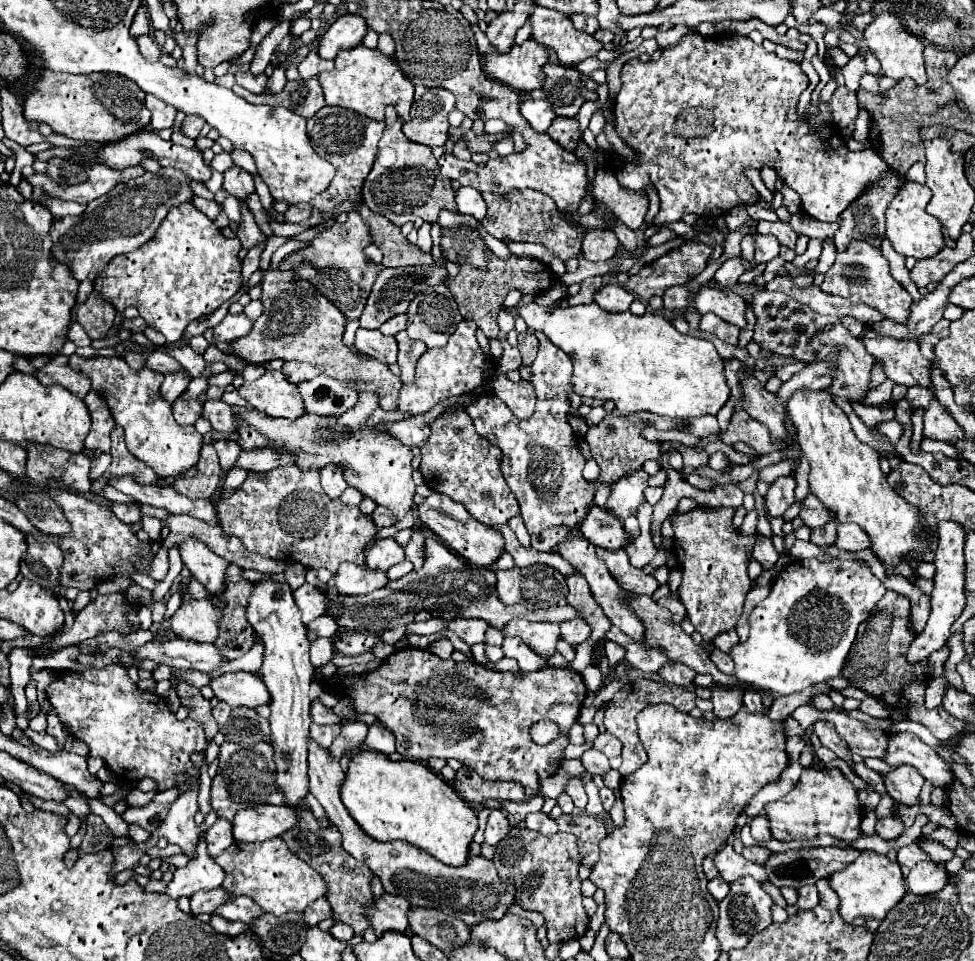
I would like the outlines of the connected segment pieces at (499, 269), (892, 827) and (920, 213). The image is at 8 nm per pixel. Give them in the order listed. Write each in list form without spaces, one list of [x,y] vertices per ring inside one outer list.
[[[486,253],[486,269],[478,269],[474,265],[462,265],[458,275],[456,277],[444,277],[444,283],[448,285],[448,289],[452,291],[458,307],[460,307],[460,313],[464,319],[472,319],[478,323],[478,327],[482,329],[482,333],[488,337],[488,339],[498,339],[498,323],[496,323],[496,317],[498,317],[498,307],[502,305],[502,301],[506,299],[508,291],[512,289],[518,289],[522,291],[524,295],[538,295],[538,293],[546,293],[548,289],[552,289],[552,283],[556,283],[556,275],[554,271],[538,261],[538,259],[532,259],[528,255],[512,255],[510,259],[500,259],[492,253]]]
[[[882,817],[876,823],[876,833],[882,839],[896,839],[902,835],[902,831],[904,831],[904,825],[896,817]]]
[[[906,181],[892,203],[888,205],[886,211],[886,237],[890,239],[892,247],[904,255],[904,257],[914,257],[914,259],[928,259],[936,255],[944,247],[944,237],[942,237],[942,225],[936,217],[926,213],[926,205],[932,197],[932,191],[926,185]]]

